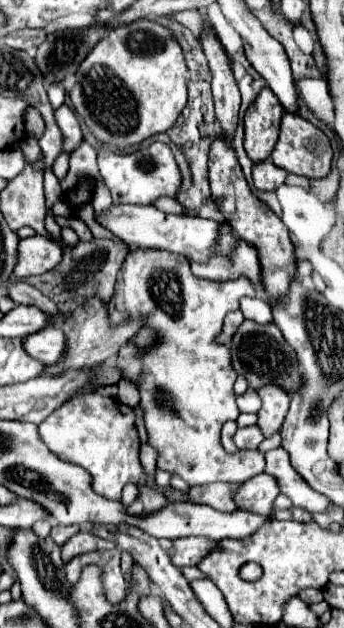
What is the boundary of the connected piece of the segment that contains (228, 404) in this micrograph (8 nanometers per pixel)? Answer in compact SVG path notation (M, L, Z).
M132 249L117 279L117 295L111 297L109 303L109 321L111 325L121 325L125 321L141 321L143 327L151 329L155 335L155 343L149 349L139 347L135 341L127 341L117 353L117 367L121 375L133 381L141 395L141 407L145 409L145 427L149 433L149 445L159 451L157 467L169 473L181 475L187 485L205 485L215 481L249 481L251 477L263 473L265 457L259 451L239 451L237 455L225 453L219 433L225 421L237 419L239 409L235 403L233 383L235 369L231 365L231 349L227 345L217 343L217 337L223 331L223 319L229 311L239 309L241 297L253 297L255 289L245 279L229 281L227 285L217 285L215 281L199 281L193 277L189 269L189 261L185 261L177 253L165 253L159 249Z

